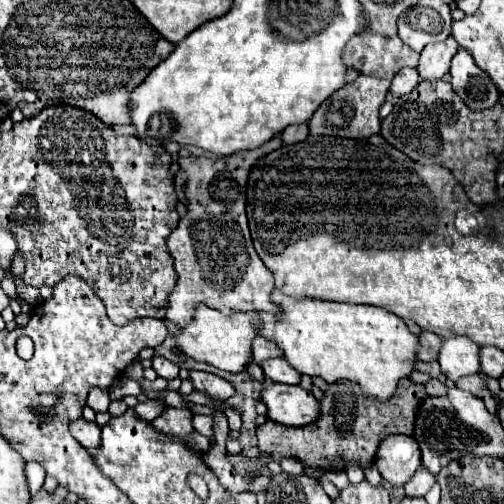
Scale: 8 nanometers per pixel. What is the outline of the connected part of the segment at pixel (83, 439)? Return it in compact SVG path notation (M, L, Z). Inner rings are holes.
M83 417L81 419L75 419L69 423L69 429L71 429L71 435L89 451L89 453L95 453L97 447L99 447L99 441L101 441L101 427L95 423L95 421L85 421Z

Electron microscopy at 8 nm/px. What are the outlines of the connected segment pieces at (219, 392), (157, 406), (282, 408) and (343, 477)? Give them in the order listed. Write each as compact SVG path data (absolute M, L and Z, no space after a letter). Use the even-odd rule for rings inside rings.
M191 371L189 377L191 377L191 381L193 381L193 387L195 387L199 393L211 397L213 401L227 401L229 397L235 395L235 387L233 387L229 381L213 375L213 373Z
M147 399L145 403L137 403L133 409L139 417L143 417L147 421L153 421L165 411L165 405L161 405L157 399Z
M267 383L261 391L267 405L267 417L289 427L303 427L317 419L317 399L299 385Z
M331 470L325 472L325 475L319 479L320 482L332 482L339 490L349 484L349 479L344 470Z

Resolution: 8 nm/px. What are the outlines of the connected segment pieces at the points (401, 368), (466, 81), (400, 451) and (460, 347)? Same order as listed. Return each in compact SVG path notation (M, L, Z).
M273 289L271 295L273 303L281 307L281 317L259 313L261 323L257 331L267 341L275 343L287 363L299 373L319 375L327 383L339 379L357 381L365 393L385 401L395 393L397 381L413 371L417 335L413 335L397 315L373 305L335 303L311 297L299 301L279 289Z
M459 49L451 61L451 85L453 91L475 111L489 109L499 101L499 91L489 75L477 67L473 55L467 49Z
M389 435L381 441L375 467L379 469L381 477L395 487L405 485L413 473L421 465L421 451L417 449L417 441L409 435Z
M461 335L443 339L441 351L437 355L441 373L451 381L457 381L459 377L465 377L465 375L479 373L481 369L477 361L477 349L479 349L477 343Z

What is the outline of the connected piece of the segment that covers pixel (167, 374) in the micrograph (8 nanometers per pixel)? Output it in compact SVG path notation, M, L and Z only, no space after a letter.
M153 357L153 369L159 377L165 377L165 379L175 379L179 375L179 367L167 361L165 357Z

